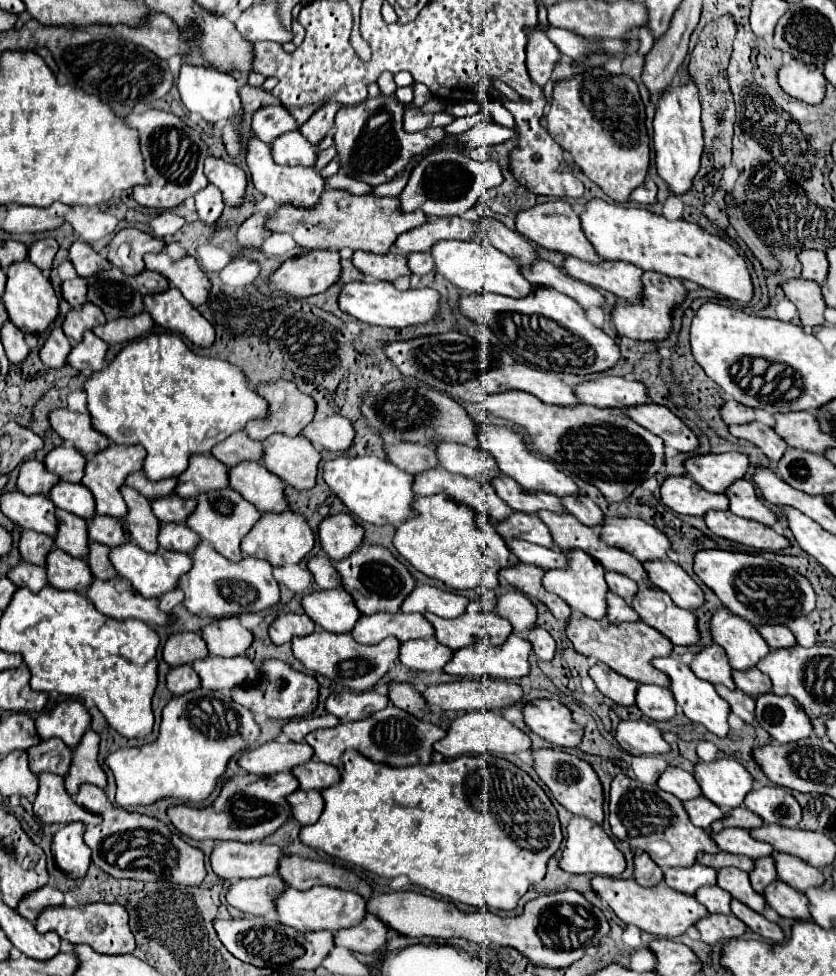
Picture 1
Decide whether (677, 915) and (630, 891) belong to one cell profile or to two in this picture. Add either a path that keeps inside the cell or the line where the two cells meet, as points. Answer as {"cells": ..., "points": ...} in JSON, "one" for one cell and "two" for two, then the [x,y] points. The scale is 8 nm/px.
{"cells":"one","points":[[653,904]]}

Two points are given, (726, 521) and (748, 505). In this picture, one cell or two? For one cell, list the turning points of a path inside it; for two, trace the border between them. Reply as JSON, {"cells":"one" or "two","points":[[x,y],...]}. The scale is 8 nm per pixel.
{"cells":"two","points":[[729,510],[731,510],[731,513],[734,513],[739,517],[759,521],[759,523],[762,523],[763,525],[768,525],[769,527],[773,528]]}

